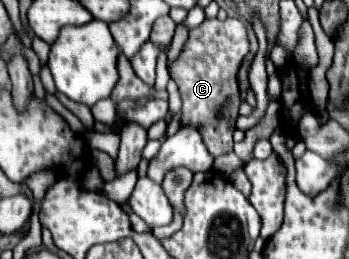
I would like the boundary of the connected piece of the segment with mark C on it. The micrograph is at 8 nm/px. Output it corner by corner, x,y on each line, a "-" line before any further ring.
213,18
205,20
199,28
193,28
189,32
179,58
171,66
171,78
177,82
183,100
183,124
199,124
203,142
213,158
229,154
233,150
235,118
239,116
237,110
241,106
237,70
247,52
249,40
245,24
237,18

